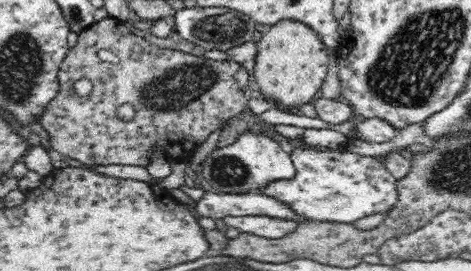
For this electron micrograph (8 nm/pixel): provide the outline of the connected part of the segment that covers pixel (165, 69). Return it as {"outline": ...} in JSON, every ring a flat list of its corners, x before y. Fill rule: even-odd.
{"outline":[[110,16,77,34,76,43,68,47,59,64,56,82,55,97,45,104,38,121,48,135,53,154,73,164,90,166,112,163,148,168,154,150,159,150,163,159,170,163,187,161,221,123,242,111,248,100,257,94,251,73,240,63,220,62,177,49,160,48,134,35,126,23],[84,78,92,82,92,90,81,96,74,84],[124,104,134,108,134,116,127,122,118,117,118,108]]}

